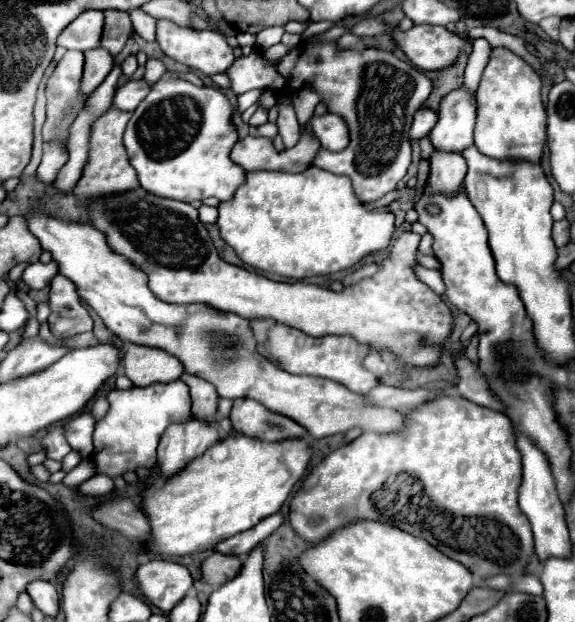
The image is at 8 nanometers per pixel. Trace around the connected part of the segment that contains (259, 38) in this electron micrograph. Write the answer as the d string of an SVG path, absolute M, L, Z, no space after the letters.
M268 27L268 29L262 29L262 31L256 35L256 47L268 49L268 47L280 43L282 35L284 35L284 27Z

